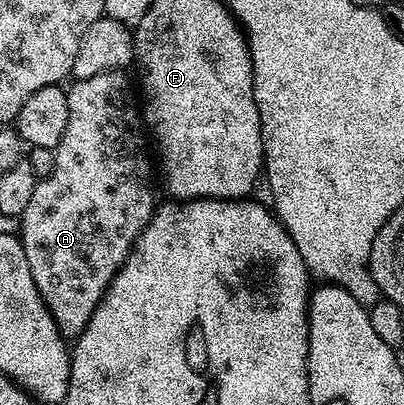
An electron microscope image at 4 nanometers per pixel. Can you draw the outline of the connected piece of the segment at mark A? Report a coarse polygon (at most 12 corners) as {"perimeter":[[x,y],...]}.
{"perimeter":[[127,75],[68,87],[19,219],[75,340],[155,209]]}

